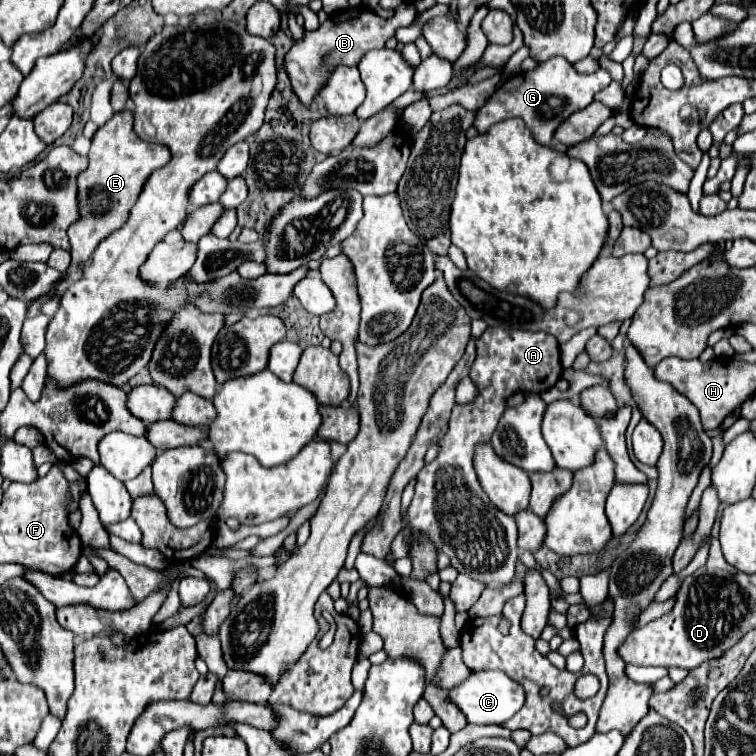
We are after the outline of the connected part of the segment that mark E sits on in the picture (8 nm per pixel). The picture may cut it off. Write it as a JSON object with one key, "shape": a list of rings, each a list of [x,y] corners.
{"shape":[[[123,109],[115,113],[103,127],[97,129],[91,141],[89,167],[77,175],[77,201],[79,201],[79,221],[75,221],[67,235],[71,243],[71,269],[83,267],[97,245],[113,231],[125,225],[131,207],[141,193],[141,187],[151,171],[167,165],[171,153],[165,145],[145,143],[133,131],[133,111]]]}

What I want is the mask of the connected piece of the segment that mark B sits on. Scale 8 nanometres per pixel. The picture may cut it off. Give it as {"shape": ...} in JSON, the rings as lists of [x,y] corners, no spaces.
{"shape":[[[401,3],[389,19],[379,17],[361,5],[331,15],[317,31],[305,31],[303,39],[295,41],[283,59],[283,67],[291,79],[297,99],[303,105],[311,105],[319,95],[319,89],[325,87],[325,81],[329,81],[329,73],[333,73],[337,65],[357,65],[369,49],[381,49],[385,41],[395,35],[397,27],[411,25],[415,15],[417,9],[413,9],[413,3]]]}

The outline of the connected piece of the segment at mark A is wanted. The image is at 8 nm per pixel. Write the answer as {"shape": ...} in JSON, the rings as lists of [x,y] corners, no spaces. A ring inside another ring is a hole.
{"shape":[[[487,327],[483,335],[477,339],[477,357],[473,363],[473,369],[469,371],[471,381],[477,387],[477,397],[465,405],[455,403],[451,419],[449,419],[449,429],[445,437],[439,441],[439,455],[427,463],[415,477],[415,495],[409,505],[407,517],[411,521],[411,527],[417,533],[425,533],[439,551],[447,553],[451,559],[451,565],[459,573],[469,573],[469,577],[481,581],[487,587],[503,587],[513,581],[515,577],[515,567],[519,561],[517,555],[517,525],[515,519],[499,513],[499,509],[489,501],[485,491],[479,485],[477,473],[473,469],[473,455],[477,445],[483,445],[491,439],[491,433],[497,427],[497,421],[507,409],[507,399],[513,393],[543,393],[545,391],[545,379],[547,379],[547,389],[551,389],[559,377],[561,377],[561,361],[559,361],[559,341],[545,333],[545,331],[513,331],[513,329],[493,329]]]}

